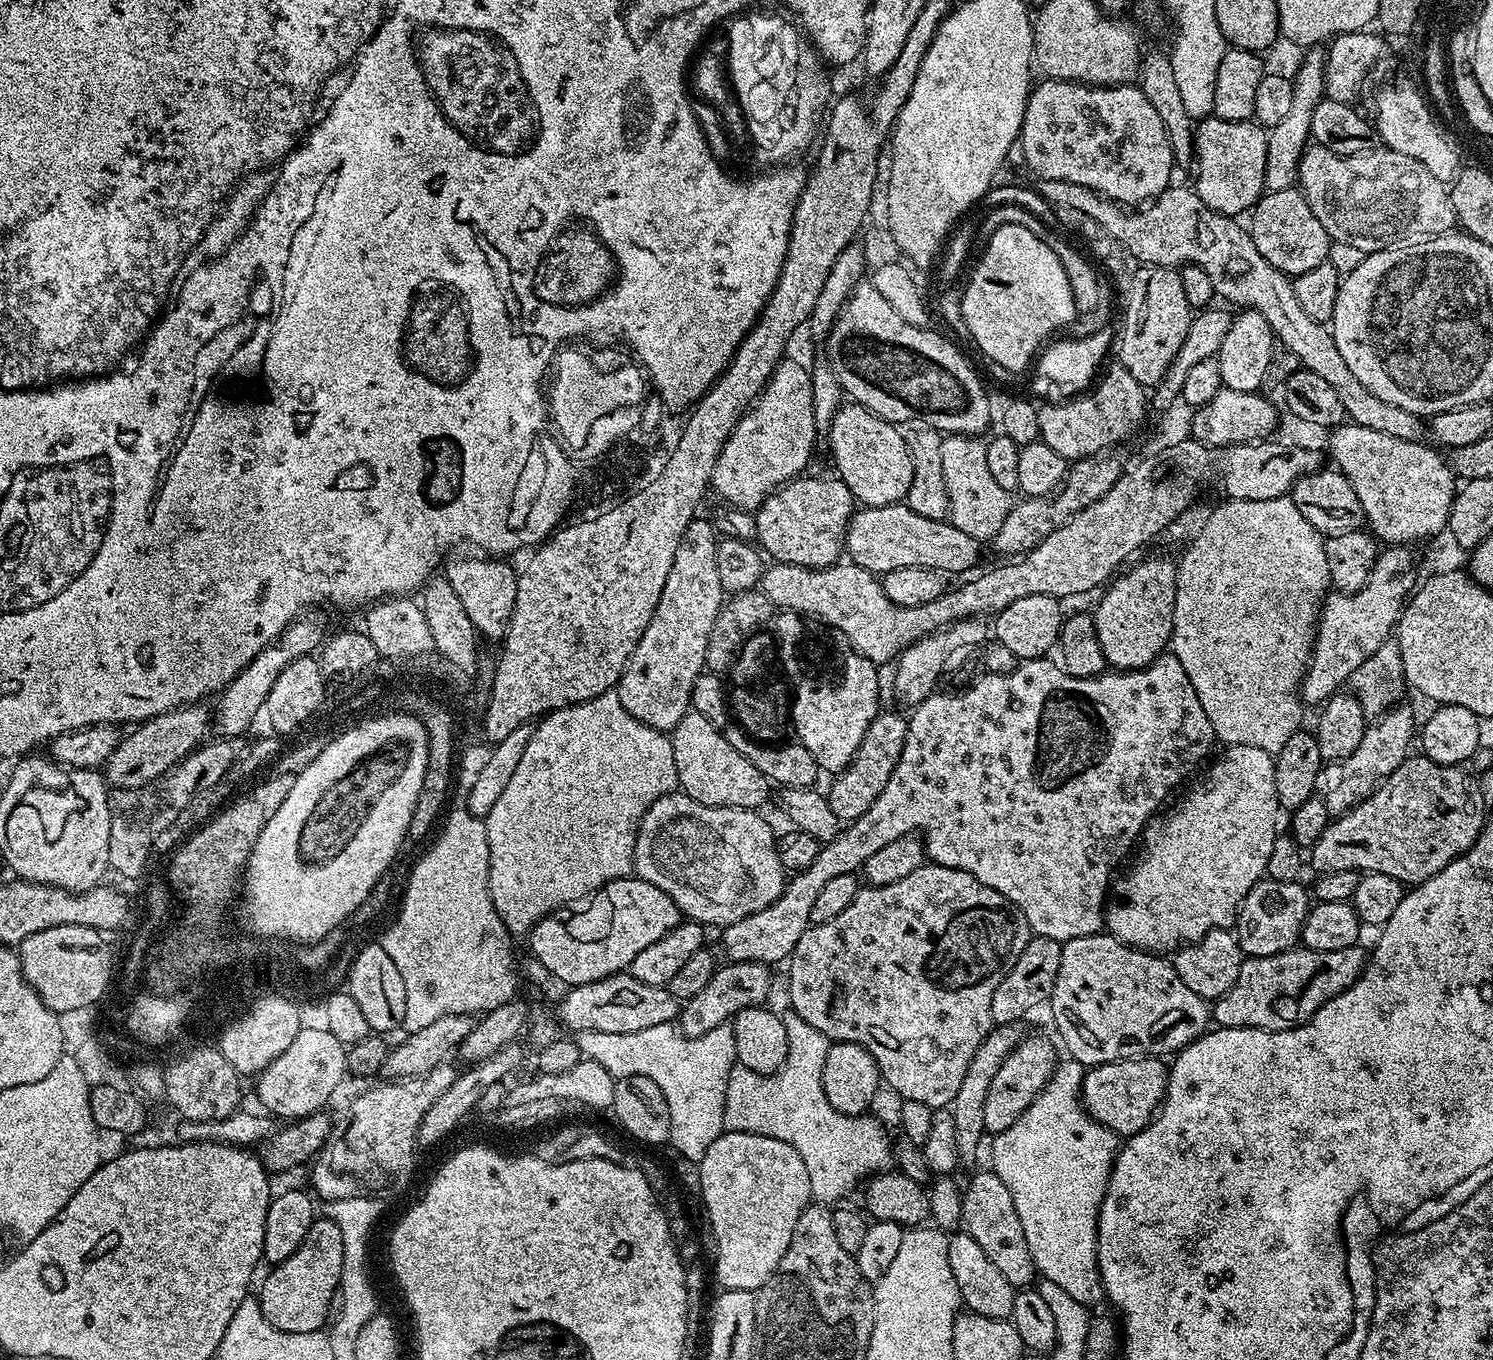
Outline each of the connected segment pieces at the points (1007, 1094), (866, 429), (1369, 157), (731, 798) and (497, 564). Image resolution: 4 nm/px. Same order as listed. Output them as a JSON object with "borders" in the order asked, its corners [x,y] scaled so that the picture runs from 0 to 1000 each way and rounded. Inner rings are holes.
{"borders":[[[[691,762],[684,765],[683,768],[675,776],[674,781],[668,784],[668,790],[666,790],[666,796],[663,796],[660,801],[660,833],[666,834],[679,828],[681,822],[693,810],[699,796],[705,792],[705,788],[707,786],[709,777],[704,766],[697,762]]],[[[568,296],[561,301],[553,324],[557,329],[559,349],[569,357],[571,365],[577,371],[587,374],[602,371],[608,365],[611,354],[611,340],[610,331],[601,313],[586,306],[577,297]]],[[[879,104],[871,115],[869,138],[876,147],[877,154],[880,154],[880,160],[885,163],[890,177],[910,181],[910,184],[916,187],[960,174],[971,173],[977,165],[971,136],[960,131],[960,128],[958,128],[958,125],[950,119],[950,116],[936,113],[932,109],[920,109],[904,115],[894,115],[888,107]]],[[[462,522],[449,539],[451,563],[454,566],[454,579],[465,590],[479,594],[511,595],[514,588],[516,574],[486,543],[484,538],[470,525]]],[[[319,409],[315,410],[314,412],[301,411],[299,425],[301,428],[301,431],[304,431],[307,440],[309,440],[309,446],[315,454],[315,457],[317,457],[319,465],[324,470],[325,468],[327,471],[335,472],[340,465],[344,451],[347,421],[345,417],[343,418],[342,415],[338,415],[340,413],[337,411]],[[321,410],[324,412],[321,412]]]]}

